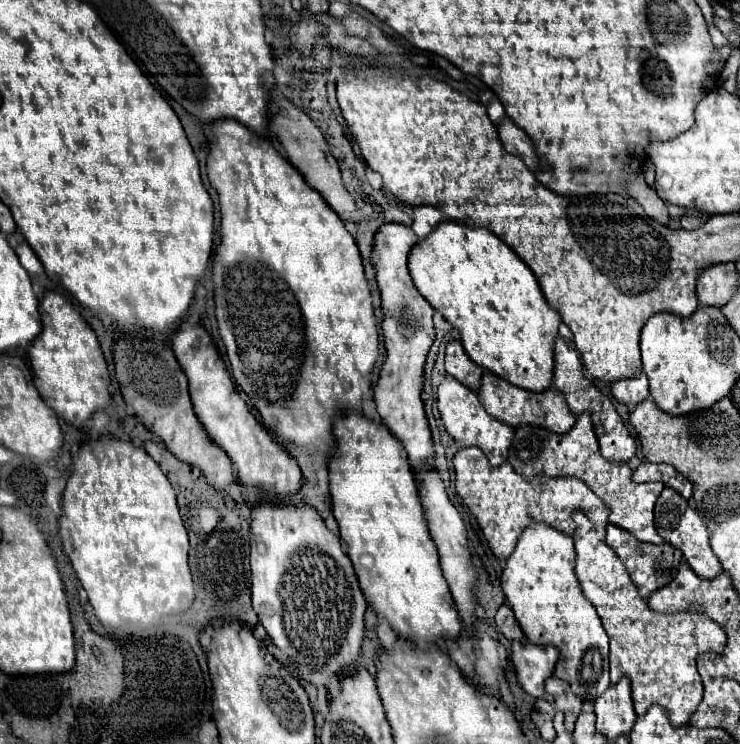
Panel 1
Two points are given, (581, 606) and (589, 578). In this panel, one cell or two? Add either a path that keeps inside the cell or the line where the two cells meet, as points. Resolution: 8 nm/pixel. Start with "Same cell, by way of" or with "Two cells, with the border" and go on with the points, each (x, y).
Two cells, with the border (572, 535), (576, 551), (576, 576), (580, 581), (580, 586), (586, 598), (596, 608), (602, 626), (609, 636), (609, 677), (611, 680)

